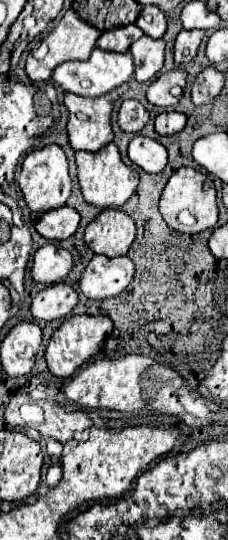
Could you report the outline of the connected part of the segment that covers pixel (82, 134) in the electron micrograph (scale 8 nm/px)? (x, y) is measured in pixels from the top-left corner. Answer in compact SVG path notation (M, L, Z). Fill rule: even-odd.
M128 82L114 88L112 92L98 96L98 98L84 98L76 94L66 94L64 104L68 108L70 120L68 120L68 138L70 146L78 150L100 150L100 146L106 146L114 140L114 132L110 126L110 114L114 108L116 98L122 96L122 92L128 90ZM82 112L88 116L88 120L80 120L76 114Z

